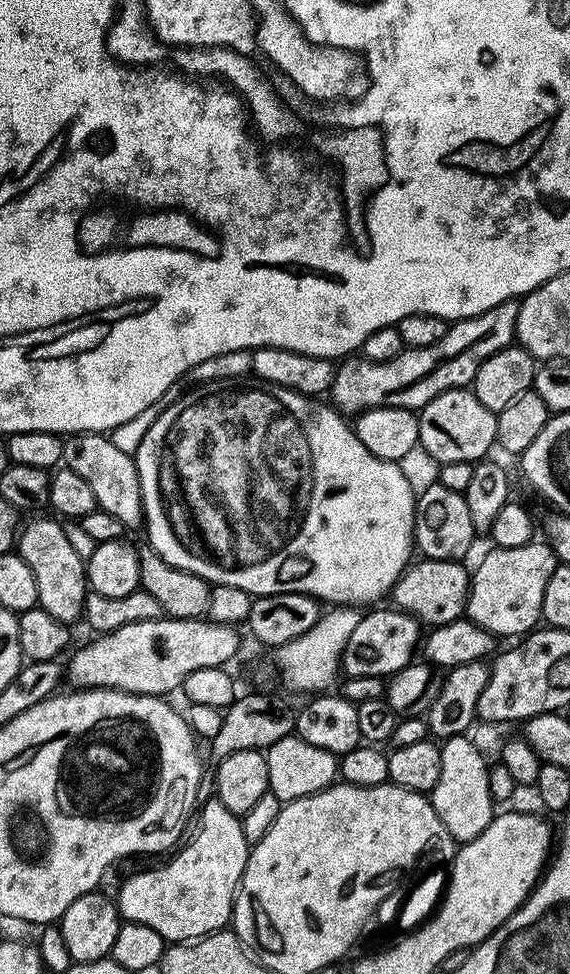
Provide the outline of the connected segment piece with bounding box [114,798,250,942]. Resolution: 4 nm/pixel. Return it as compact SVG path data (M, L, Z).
M209 798L205 804L203 801L199 816L196 833L173 860L166 861L161 868L148 868L126 877L120 884L120 893L114 896L116 907L127 923L150 926L166 942L198 940L227 929L236 889L246 870L250 846L246 834L242 834L240 817L230 814L215 798Z

